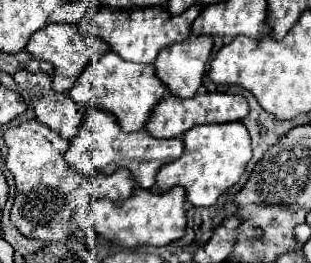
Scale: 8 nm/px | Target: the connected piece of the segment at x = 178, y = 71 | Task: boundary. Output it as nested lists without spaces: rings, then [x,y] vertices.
[[[189,37],[161,49],[155,59],[157,79],[171,91],[171,95],[193,97],[205,75],[211,47],[211,37]]]

